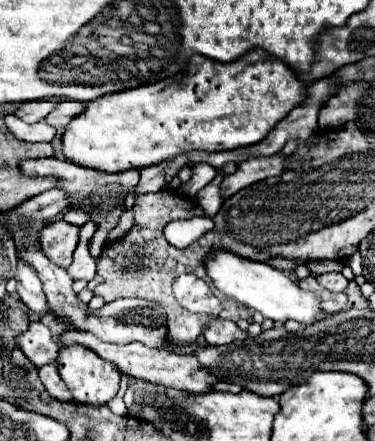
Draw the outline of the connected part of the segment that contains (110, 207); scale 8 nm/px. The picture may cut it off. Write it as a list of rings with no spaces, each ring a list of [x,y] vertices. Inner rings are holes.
[[[33,159],[33,161],[23,161],[21,169],[25,175],[31,177],[47,177],[53,175],[59,179],[57,187],[63,187],[69,197],[73,199],[73,209],[83,209],[91,215],[91,221],[95,221],[99,225],[97,233],[95,233],[95,241],[103,243],[107,237],[107,231],[111,227],[117,225],[123,209],[123,201],[125,195],[129,191],[133,191],[139,183],[139,169],[129,169],[127,173],[99,173],[95,169],[87,169],[87,167],[79,167],[75,163],[69,161],[61,161],[61,159]]]

